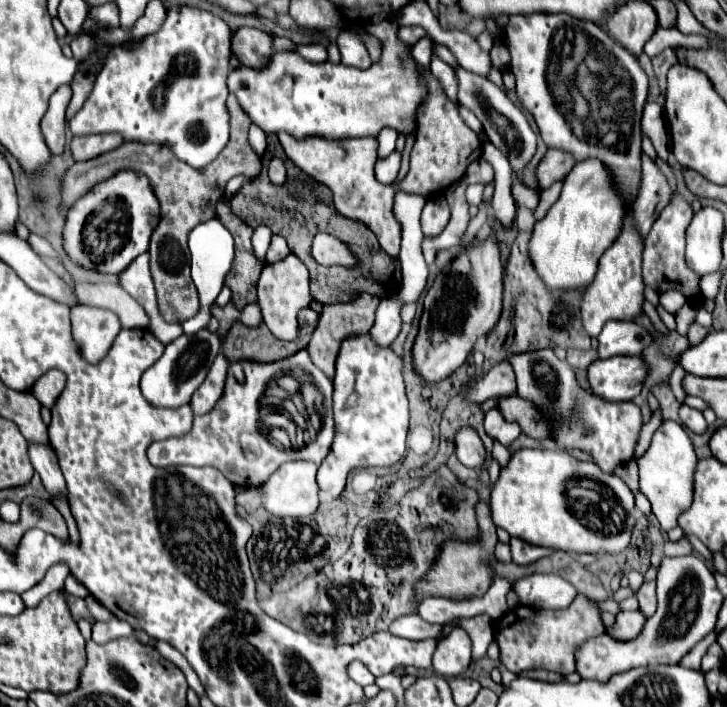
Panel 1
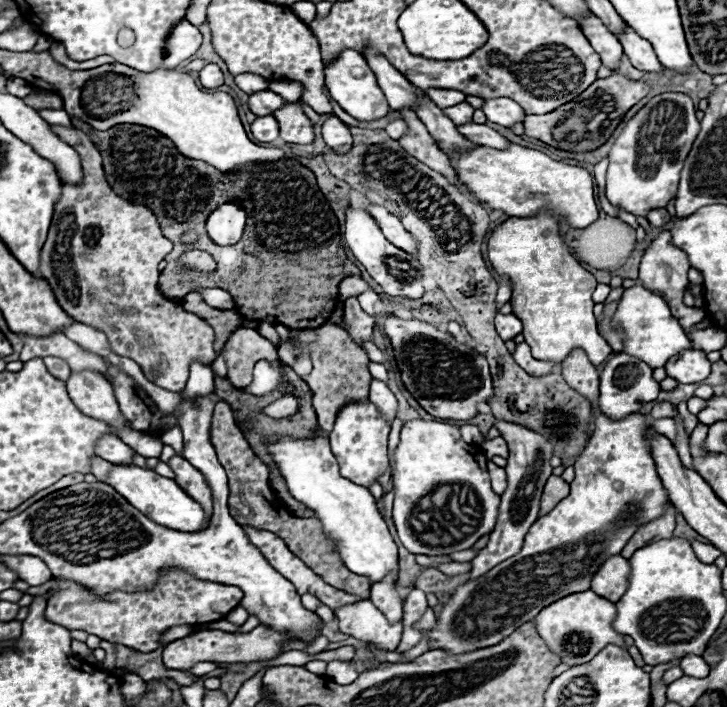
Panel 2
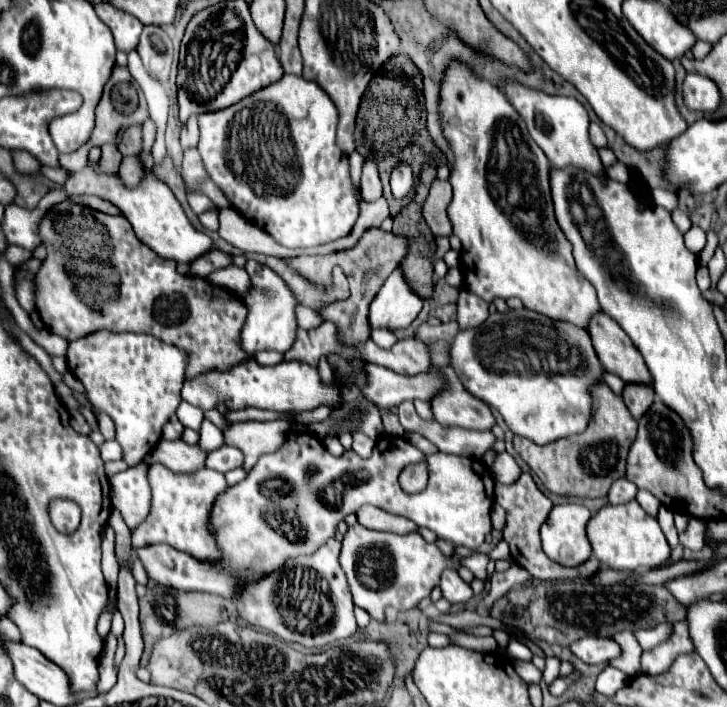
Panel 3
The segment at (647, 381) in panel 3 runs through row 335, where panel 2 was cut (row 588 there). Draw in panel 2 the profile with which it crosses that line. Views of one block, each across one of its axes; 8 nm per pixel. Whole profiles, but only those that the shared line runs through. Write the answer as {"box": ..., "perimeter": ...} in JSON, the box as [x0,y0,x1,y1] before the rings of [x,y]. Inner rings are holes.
{"box":[590,556,628,602],"perimeter":[[[622,556],[606,558],[592,576],[590,590],[610,602],[616,602],[624,594],[624,588],[628,588],[628,560]]]}

